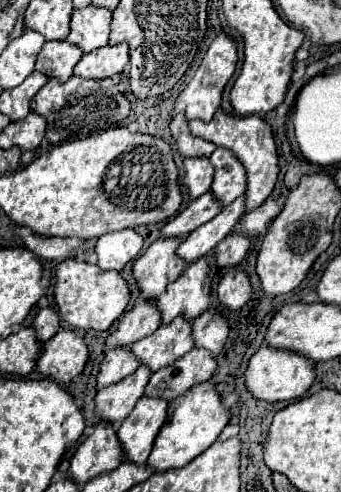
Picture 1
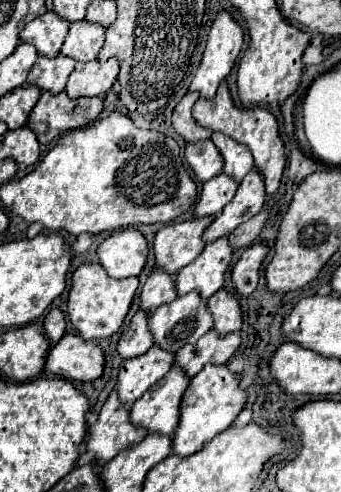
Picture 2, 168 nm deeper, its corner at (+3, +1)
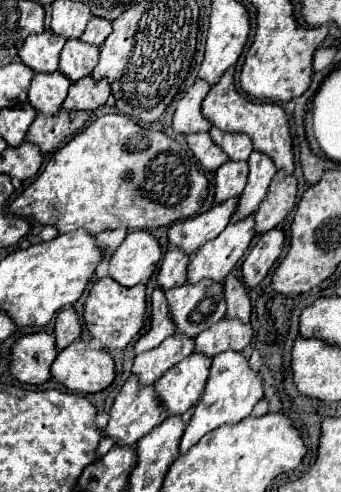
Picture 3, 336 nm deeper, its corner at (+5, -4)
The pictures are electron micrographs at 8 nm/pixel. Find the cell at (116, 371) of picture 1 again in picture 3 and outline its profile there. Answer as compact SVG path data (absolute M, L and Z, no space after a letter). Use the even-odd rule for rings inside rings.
M155 288L151 294L151 326L147 334L133 344L133 352L141 354L145 350L151 350L171 334L173 334L173 322L169 322L169 310L165 306L163 290Z

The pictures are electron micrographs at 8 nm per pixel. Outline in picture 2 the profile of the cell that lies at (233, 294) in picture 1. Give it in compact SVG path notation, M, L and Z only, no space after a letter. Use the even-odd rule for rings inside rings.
M255 243L243 251L239 261L233 267L233 285L241 295L251 295L259 283L259 269L267 257L269 247L265 243Z

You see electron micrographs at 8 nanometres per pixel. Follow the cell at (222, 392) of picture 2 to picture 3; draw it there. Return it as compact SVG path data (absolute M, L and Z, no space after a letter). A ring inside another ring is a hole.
M221 352L213 358L209 368L209 378L203 390L201 400L193 408L193 416L185 428L185 434L181 438L179 452L185 454L191 446L195 446L207 432L223 426L223 424L237 424L243 418L247 418L253 410L253 406L263 398L263 386L261 376L253 372L247 364L247 358L241 352Z

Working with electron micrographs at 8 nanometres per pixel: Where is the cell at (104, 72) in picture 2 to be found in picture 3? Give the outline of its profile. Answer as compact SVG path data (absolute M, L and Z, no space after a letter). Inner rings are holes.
M91 76L81 78L79 82L71 82L69 94L63 102L65 110L95 110L107 102L111 94L111 86L107 78L93 80Z

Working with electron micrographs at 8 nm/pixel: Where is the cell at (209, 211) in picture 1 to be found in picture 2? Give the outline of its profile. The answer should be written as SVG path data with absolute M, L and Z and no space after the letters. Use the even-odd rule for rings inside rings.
M225 173L215 175L211 181L203 185L203 193L195 207L195 217L219 215L223 207L235 197L237 187L239 185L235 185L235 181L231 181L231 177L227 177Z

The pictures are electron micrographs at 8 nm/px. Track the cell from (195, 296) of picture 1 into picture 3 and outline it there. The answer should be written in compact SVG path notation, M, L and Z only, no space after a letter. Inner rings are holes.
M253 218L231 222L217 238L205 242L187 266L187 282L223 282L251 244L253 224Z

